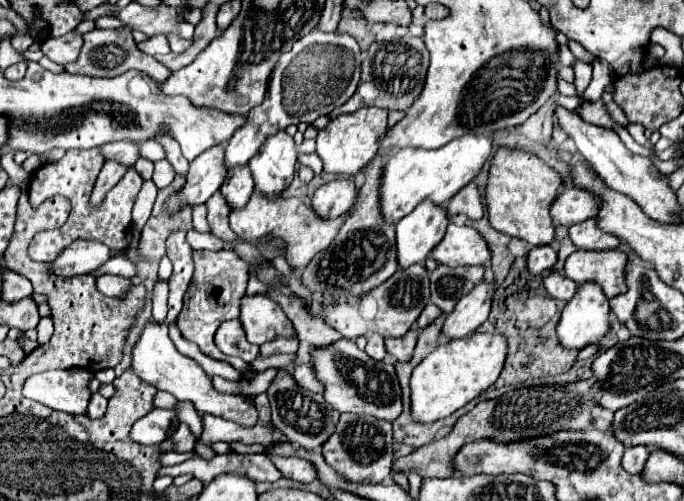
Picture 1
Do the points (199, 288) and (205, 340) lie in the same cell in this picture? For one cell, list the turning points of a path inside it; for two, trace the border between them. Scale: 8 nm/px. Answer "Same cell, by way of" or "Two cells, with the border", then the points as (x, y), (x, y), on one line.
Same cell, by way of (195, 323)

